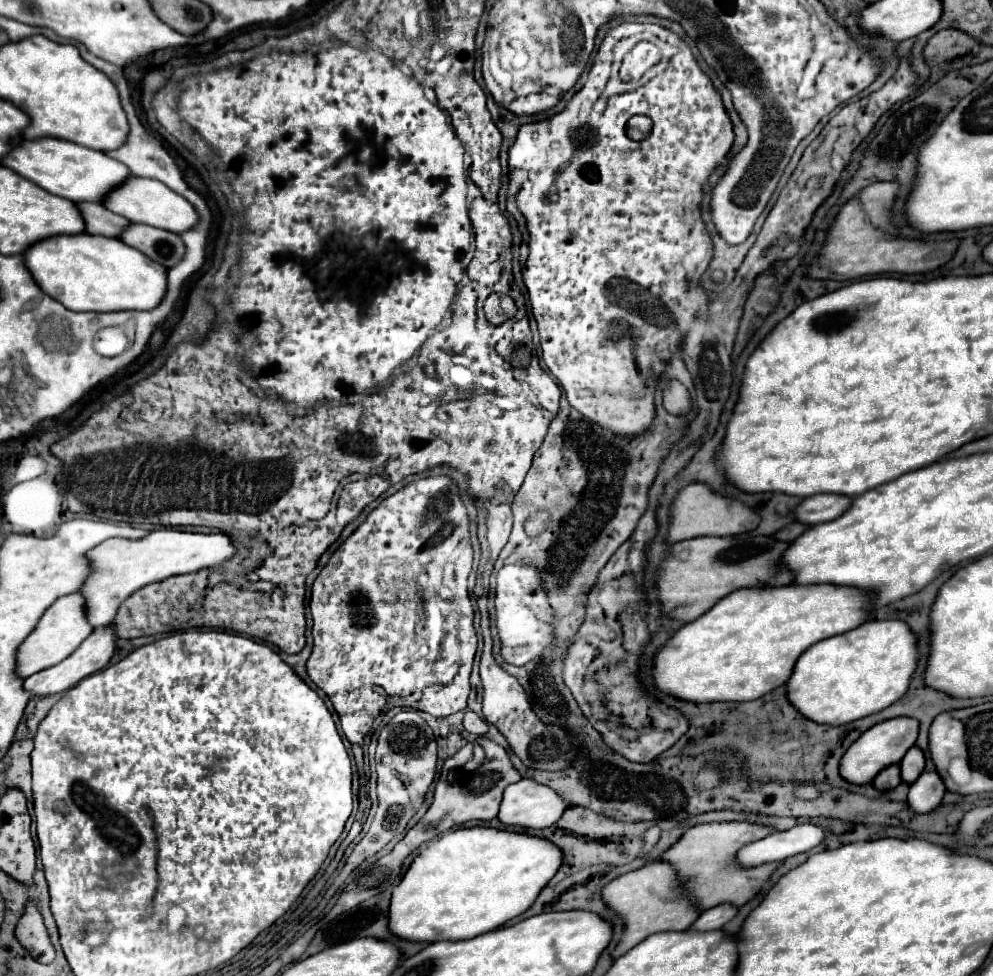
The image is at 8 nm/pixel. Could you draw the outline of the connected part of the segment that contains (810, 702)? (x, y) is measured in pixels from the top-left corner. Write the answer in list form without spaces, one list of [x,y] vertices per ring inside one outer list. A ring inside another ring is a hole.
[[[866,621],[858,625],[852,631],[846,631],[842,635],[834,635],[828,639],[822,639],[808,647],[796,661],[790,679],[786,681],[786,697],[788,701],[800,711],[802,717],[822,723],[822,725],[846,725],[850,721],[862,719],[866,715],[872,715],[876,711],[882,711],[884,707],[892,705],[892,701],[898,701],[908,685],[910,677],[916,669],[916,637],[902,621]]]

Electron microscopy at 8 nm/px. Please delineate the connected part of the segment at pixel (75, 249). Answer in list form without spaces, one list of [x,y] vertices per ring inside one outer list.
[[[90,233],[72,237],[46,237],[44,241],[36,241],[32,249],[24,251],[24,263],[38,287],[52,299],[62,301],[62,305],[72,311],[148,311],[162,301],[166,289],[166,269],[162,265],[156,265],[156,261],[148,261],[148,257],[144,257],[142,253],[136,253],[136,249],[128,249],[128,245],[114,237],[100,237]]]

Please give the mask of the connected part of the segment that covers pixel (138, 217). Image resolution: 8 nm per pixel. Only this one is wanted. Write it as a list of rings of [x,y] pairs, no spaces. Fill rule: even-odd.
[[[136,175],[126,177],[116,189],[112,189],[104,197],[102,205],[106,209],[110,209],[112,213],[126,217],[132,223],[144,223],[144,225],[152,225],[152,227],[160,227],[160,229],[170,229],[172,233],[182,233],[182,229],[188,229],[198,221],[196,209],[184,197],[180,197],[178,193],[168,189],[162,181],[136,177]]]

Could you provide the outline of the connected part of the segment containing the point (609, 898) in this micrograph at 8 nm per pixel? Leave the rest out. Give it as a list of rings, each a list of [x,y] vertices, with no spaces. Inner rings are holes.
[[[654,861],[610,881],[602,889],[602,901],[624,923],[620,943],[610,953],[614,959],[618,959],[628,949],[632,949],[634,945],[638,945],[640,941],[644,941],[654,933],[686,931],[696,921],[700,913],[696,913],[696,909],[692,909],[692,905],[688,905],[688,901],[684,901],[684,897],[680,897],[680,893],[676,893],[672,885],[676,885],[676,877],[672,877],[672,867],[664,865],[662,861]]]

